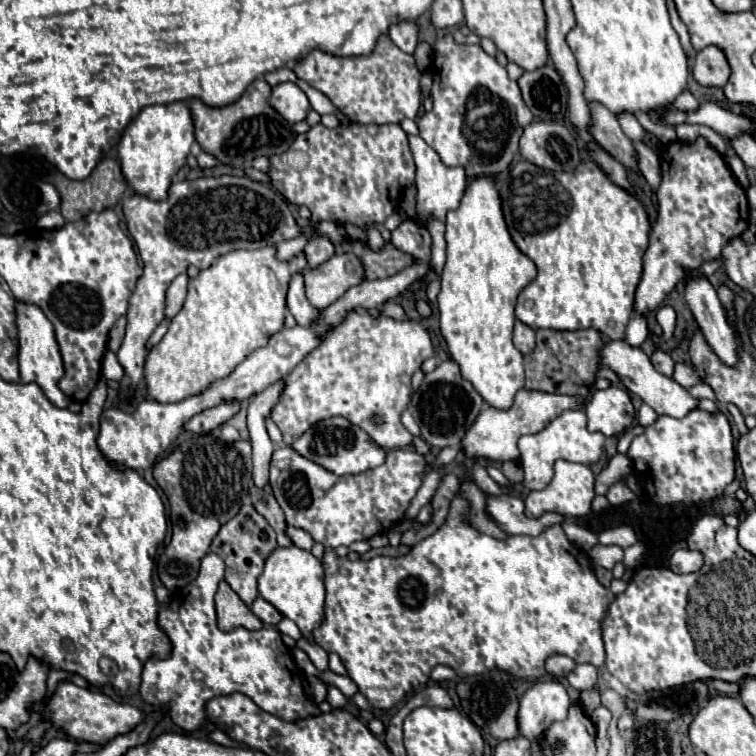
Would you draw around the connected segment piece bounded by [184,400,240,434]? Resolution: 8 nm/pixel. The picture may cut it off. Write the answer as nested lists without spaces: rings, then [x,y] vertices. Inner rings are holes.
[[[228,400],[228,402],[220,402],[218,406],[212,406],[200,414],[196,414],[192,420],[186,422],[186,430],[194,432],[194,434],[206,434],[218,426],[222,426],[224,422],[228,422],[236,412],[240,410],[240,402],[238,400]]]

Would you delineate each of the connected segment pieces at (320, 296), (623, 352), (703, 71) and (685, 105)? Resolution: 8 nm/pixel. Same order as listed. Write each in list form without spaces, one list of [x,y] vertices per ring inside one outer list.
[[[352,254],[332,256],[316,270],[304,270],[306,298],[314,308],[322,310],[336,302],[348,288],[360,284],[362,276],[364,270]]]
[[[614,340],[614,342],[608,342],[604,348],[602,348],[602,362],[604,366],[612,368],[622,384],[638,394],[648,406],[652,406],[658,414],[666,414],[666,416],[672,416],[672,418],[684,418],[688,412],[692,412],[694,408],[698,408],[698,398],[694,398],[686,388],[682,388],[676,380],[660,374],[654,370],[650,358],[640,350],[640,348],[632,348],[628,346],[626,342],[622,340]]]
[[[708,46],[696,54],[692,74],[694,74],[694,80],[702,86],[722,88],[728,82],[730,66],[728,66],[728,60],[724,58],[724,52],[720,48]]]
[[[684,90],[678,98],[676,98],[676,102],[674,102],[674,106],[678,108],[678,110],[684,110],[684,112],[694,112],[694,110],[698,110],[698,100],[688,92],[688,90]]]

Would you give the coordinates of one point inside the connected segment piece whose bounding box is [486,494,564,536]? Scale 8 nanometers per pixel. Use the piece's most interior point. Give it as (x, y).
(507, 511)

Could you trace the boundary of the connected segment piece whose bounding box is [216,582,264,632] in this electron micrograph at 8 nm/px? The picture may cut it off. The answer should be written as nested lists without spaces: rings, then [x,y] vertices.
[[[220,582],[216,592],[216,614],[218,626],[224,632],[230,632],[234,628],[260,630],[264,626],[226,582]]]

